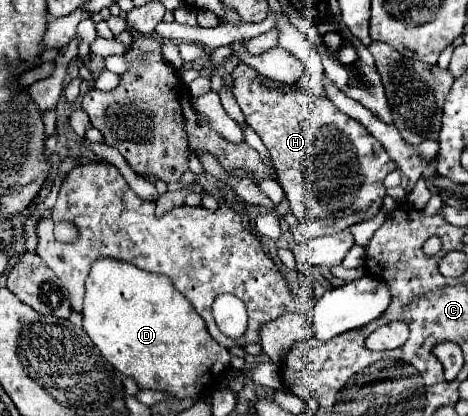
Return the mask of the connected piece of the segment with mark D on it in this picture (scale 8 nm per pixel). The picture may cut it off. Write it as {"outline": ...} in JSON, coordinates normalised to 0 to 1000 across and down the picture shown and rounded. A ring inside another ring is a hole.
{"outline":[[[209,623],[197,637],[197,651],[184,671],[184,714],[179,714],[179,796],[214,839],[222,863],[239,873],[256,897],[282,906],[295,921],[295,935],[333,935],[363,945],[376,959],[444,954],[470,916],[479,911],[491,882],[491,849],[466,829],[440,791],[436,767],[410,743],[406,724],[368,685],[350,661],[321,656],[265,632],[252,623]]]}

